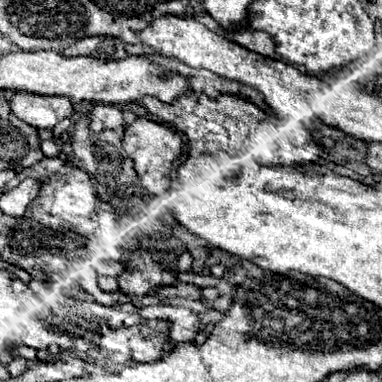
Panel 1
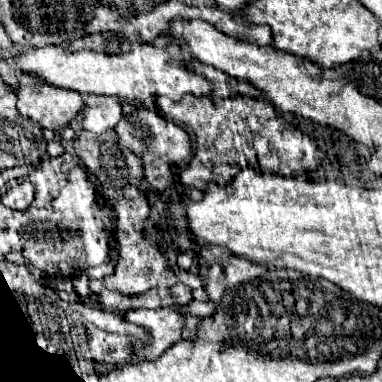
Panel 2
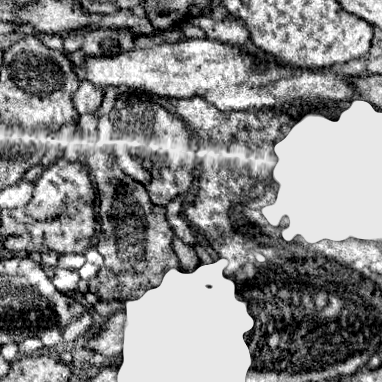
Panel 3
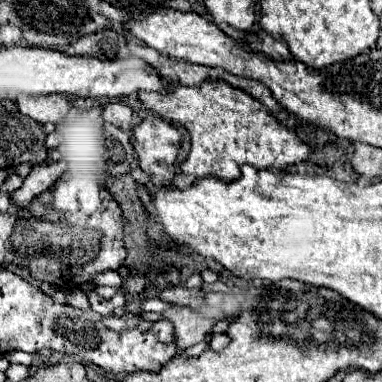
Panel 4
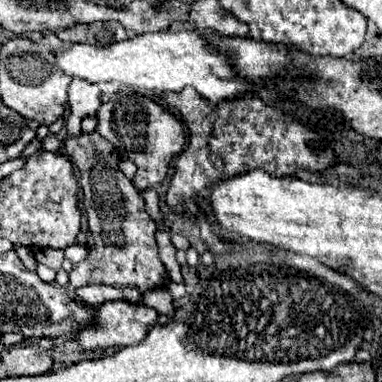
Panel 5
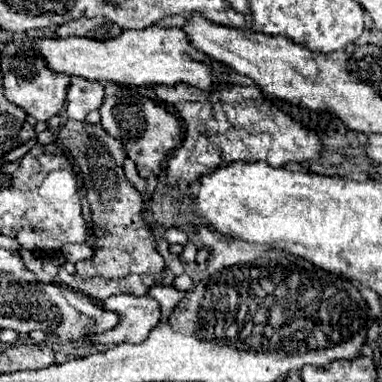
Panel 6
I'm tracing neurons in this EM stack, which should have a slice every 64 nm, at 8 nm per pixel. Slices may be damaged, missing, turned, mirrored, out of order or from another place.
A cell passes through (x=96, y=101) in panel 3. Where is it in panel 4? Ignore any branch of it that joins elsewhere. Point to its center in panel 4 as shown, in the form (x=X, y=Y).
(x=122, y=116)

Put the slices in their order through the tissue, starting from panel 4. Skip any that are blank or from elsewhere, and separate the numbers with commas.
4, 1, 2, 6, 5, 3

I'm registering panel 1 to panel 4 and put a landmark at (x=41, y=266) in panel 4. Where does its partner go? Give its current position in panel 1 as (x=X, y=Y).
(x=37, y=270)

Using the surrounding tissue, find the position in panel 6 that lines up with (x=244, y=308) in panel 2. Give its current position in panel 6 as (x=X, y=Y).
(x=229, y=295)

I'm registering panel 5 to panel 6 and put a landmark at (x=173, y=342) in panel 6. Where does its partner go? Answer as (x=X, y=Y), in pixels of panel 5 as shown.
(x=174, y=348)

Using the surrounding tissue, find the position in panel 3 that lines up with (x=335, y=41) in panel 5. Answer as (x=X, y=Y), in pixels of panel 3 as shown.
(x=340, y=46)

